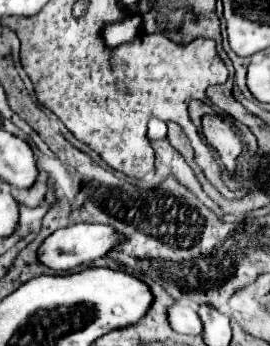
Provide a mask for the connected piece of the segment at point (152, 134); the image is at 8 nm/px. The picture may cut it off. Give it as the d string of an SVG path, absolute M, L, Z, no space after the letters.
M159 118L149 120L149 138L151 140L163 140L167 136L167 124Z

